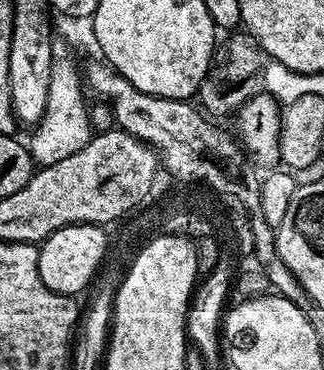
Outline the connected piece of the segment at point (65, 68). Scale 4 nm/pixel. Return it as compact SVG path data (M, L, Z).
M56 38L52 42L52 78L48 82L48 106L33 129L34 137L28 140L35 165L60 162L60 158L68 158L68 154L76 154L76 150L84 150L84 146L88 146L92 129L90 112L86 109L82 90L84 92L84 76L80 71L80 64L78 68L74 61L74 50L68 41Z

